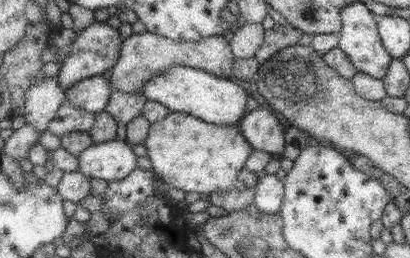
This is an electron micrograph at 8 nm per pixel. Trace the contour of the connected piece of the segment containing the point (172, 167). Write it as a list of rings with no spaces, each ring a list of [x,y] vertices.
[[[171,111],[166,118],[151,124],[148,135],[144,147],[148,150],[147,157],[150,158],[156,175],[162,177],[170,187],[182,189],[186,193],[200,193],[200,195],[232,190],[238,172],[245,168],[250,152],[254,150],[237,124],[214,125],[184,112]]]

